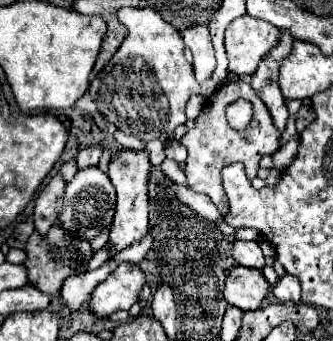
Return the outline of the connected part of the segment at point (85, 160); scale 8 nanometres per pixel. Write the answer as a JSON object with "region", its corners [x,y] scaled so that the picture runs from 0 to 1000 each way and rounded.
{"region":[[[249,434],[249,440],[231,452],[231,463],[225,463],[231,499],[255,499],[255,493],[273,493],[273,487],[291,487],[297,457],[303,457],[303,446],[297,446],[291,434]]]}

